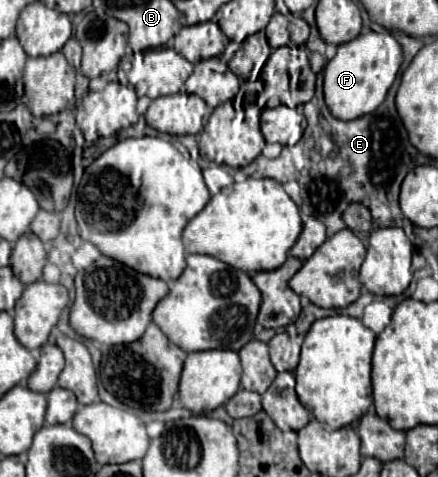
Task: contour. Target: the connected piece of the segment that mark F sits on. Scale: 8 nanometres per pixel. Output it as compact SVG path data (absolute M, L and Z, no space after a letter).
M370 31L344 45L338 45L338 53L324 69L324 99L330 113L342 121L372 113L386 99L386 93L400 71L400 65L402 49L390 33Z

